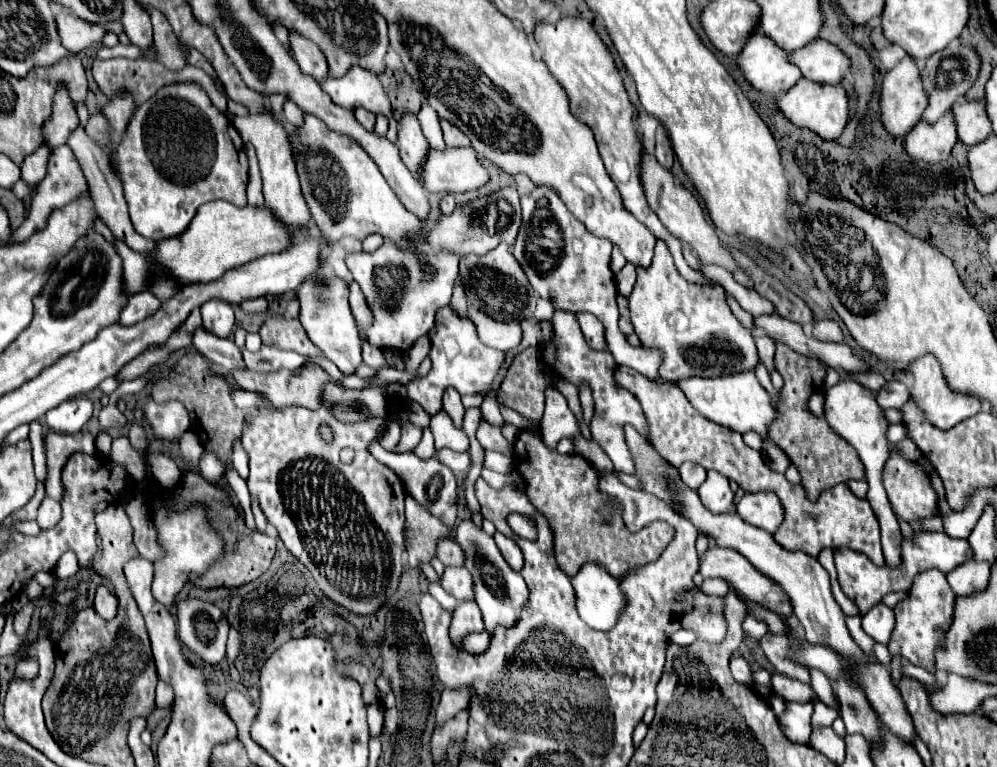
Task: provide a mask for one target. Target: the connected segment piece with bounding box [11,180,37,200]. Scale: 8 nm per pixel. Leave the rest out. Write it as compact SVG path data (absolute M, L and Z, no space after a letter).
M19 180L11 190L15 192L15 196L19 196L19 198L23 198L23 200L29 200L31 194L37 192L37 186L29 186L29 184L25 184L23 180Z

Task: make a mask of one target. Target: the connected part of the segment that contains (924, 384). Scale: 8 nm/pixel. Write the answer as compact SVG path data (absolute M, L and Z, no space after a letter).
M927 354L927 356L921 356L917 358L909 370L913 372L915 376L915 386L909 390L911 396L919 402L919 406L923 408L923 412L927 412L927 418L931 424L937 424L937 428L945 430L945 428L953 428L957 422L965 420L965 418L971 418L973 414L977 414L981 410L981 400L973 394L961 394L961 392L955 392L947 380L945 380L945 374L941 372L941 364L937 362L935 356Z

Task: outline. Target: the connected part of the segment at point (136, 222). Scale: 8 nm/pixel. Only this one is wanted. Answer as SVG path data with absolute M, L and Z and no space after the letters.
M193 80L163 86L145 104L135 108L127 130L115 150L115 162L125 190L131 222L141 236L155 242L179 236L193 220L197 208L205 202L227 200L237 206L247 204L247 158L243 152L241 136L235 130L233 122L211 104L201 84Z

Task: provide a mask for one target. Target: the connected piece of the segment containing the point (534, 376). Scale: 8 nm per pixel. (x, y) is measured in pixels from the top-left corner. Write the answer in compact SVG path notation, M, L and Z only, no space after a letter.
M525 348L515 356L501 384L501 402L525 418L541 420L545 404L545 378L541 374L541 354L537 348Z

